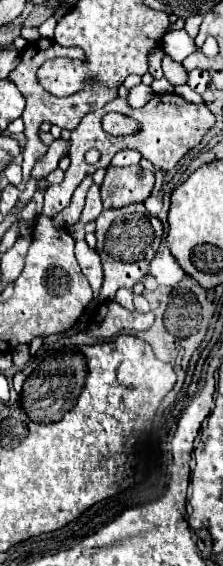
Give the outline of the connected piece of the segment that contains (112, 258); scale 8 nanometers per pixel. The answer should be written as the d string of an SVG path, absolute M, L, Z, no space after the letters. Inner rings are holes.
M134 203L124 209L104 209L96 219L96 239L96 251L104 267L104 285L98 299L108 301L114 299L120 287L130 289L148 275L150 261L164 239L164 227L158 217L154 219L146 213L144 203Z

